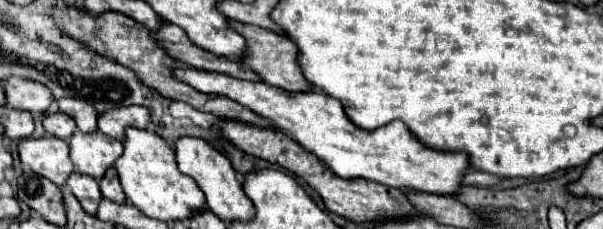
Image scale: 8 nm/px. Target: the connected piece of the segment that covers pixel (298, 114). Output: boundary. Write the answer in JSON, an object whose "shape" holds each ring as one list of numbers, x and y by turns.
{"shape":[[179,65,173,71,173,77,203,93,219,93,249,107,253,113,271,121,271,125,295,139,303,149,315,153,319,161,339,177,361,177,395,189,409,187,437,195,455,195,463,183,461,171,469,167,463,153,435,153,431,149,423,149,419,141,407,133,407,127,401,121,393,121,391,125,379,127,375,131,363,131,355,127,335,97,315,89,305,93,291,93,263,81,235,79,225,73,193,69,189,65]]}

